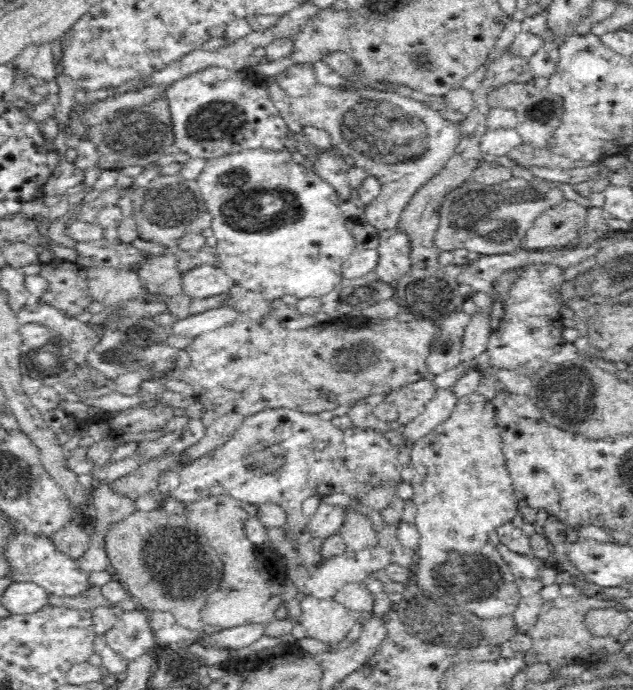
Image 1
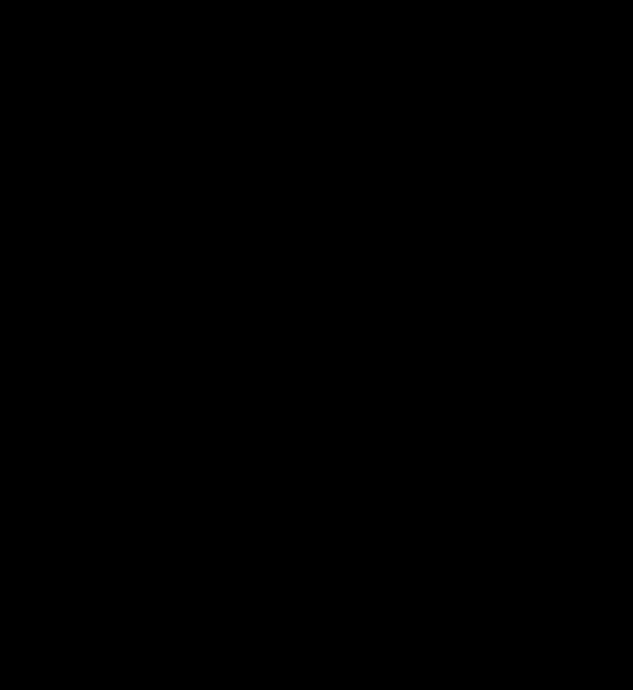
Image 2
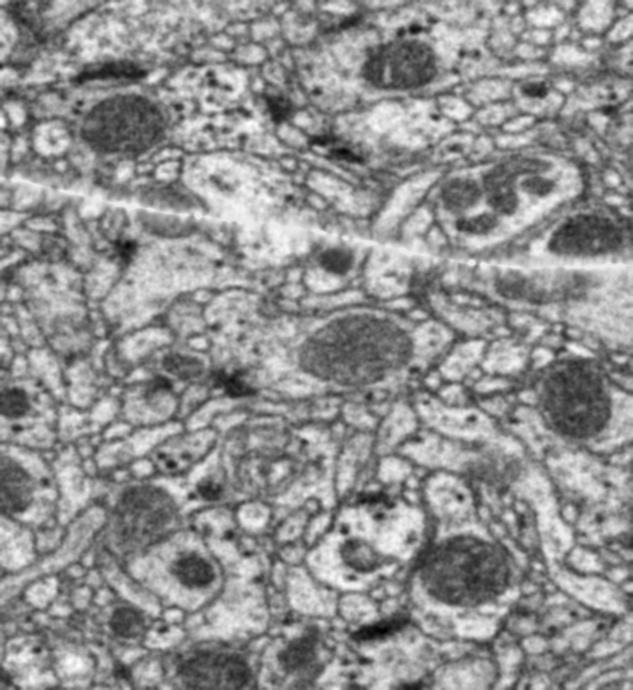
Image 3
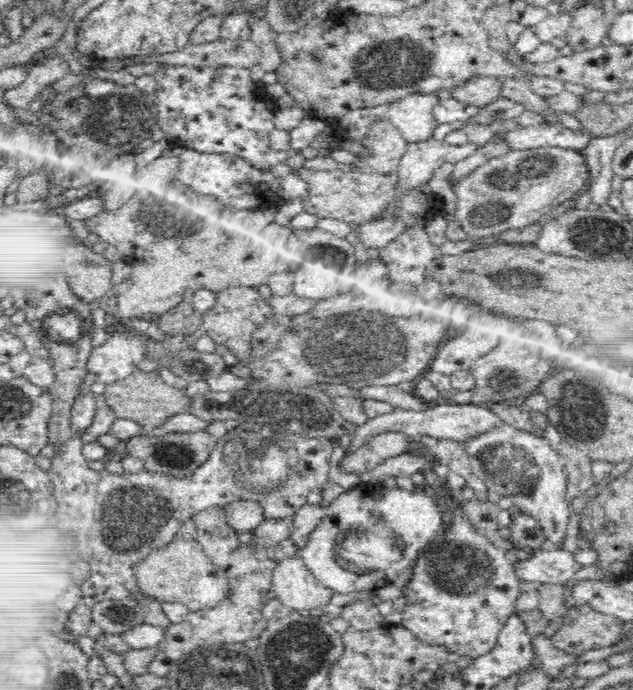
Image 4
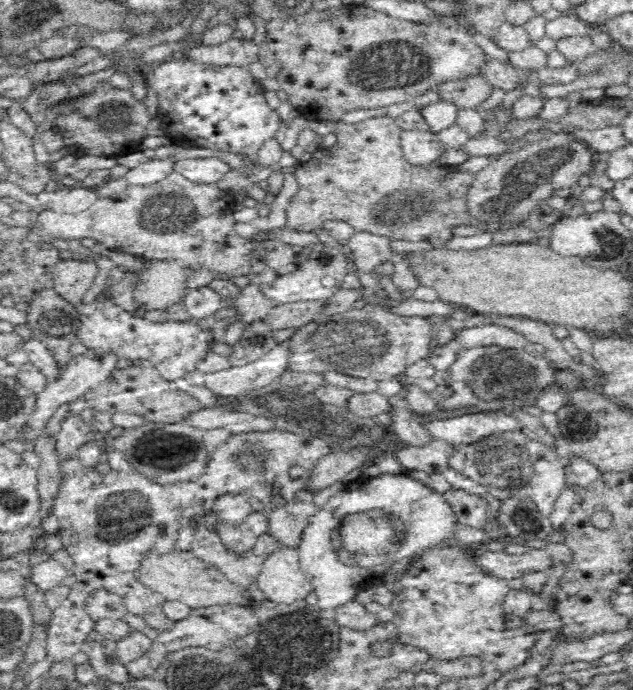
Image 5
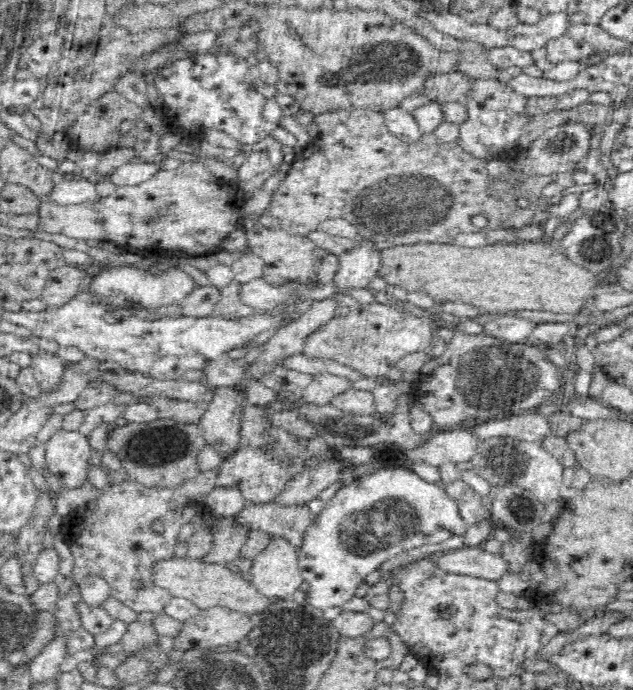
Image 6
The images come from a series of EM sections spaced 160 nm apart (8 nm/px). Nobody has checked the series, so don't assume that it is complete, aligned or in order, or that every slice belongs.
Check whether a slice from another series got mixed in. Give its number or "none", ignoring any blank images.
none

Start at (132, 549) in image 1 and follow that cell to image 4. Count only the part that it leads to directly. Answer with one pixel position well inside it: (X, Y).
(179, 573)

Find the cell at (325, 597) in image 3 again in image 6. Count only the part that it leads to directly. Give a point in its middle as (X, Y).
(277, 573)

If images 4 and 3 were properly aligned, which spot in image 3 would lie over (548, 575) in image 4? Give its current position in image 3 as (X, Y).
(548, 573)

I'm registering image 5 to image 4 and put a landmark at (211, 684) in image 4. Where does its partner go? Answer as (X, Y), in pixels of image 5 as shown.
(207, 682)

